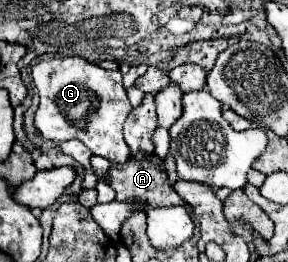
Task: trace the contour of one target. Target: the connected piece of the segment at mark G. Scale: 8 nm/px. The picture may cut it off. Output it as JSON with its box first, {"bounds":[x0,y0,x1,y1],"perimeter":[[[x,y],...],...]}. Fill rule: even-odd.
{"bounds":[32,57,132,163],"perimeter":[[[58,57],[36,63],[32,67],[32,79],[40,95],[34,125],[44,139],[54,143],[80,139],[94,155],[116,163],[124,163],[130,157],[130,149],[122,137],[122,127],[132,105],[122,87],[122,73],[118,69],[106,71],[82,57]]]}

